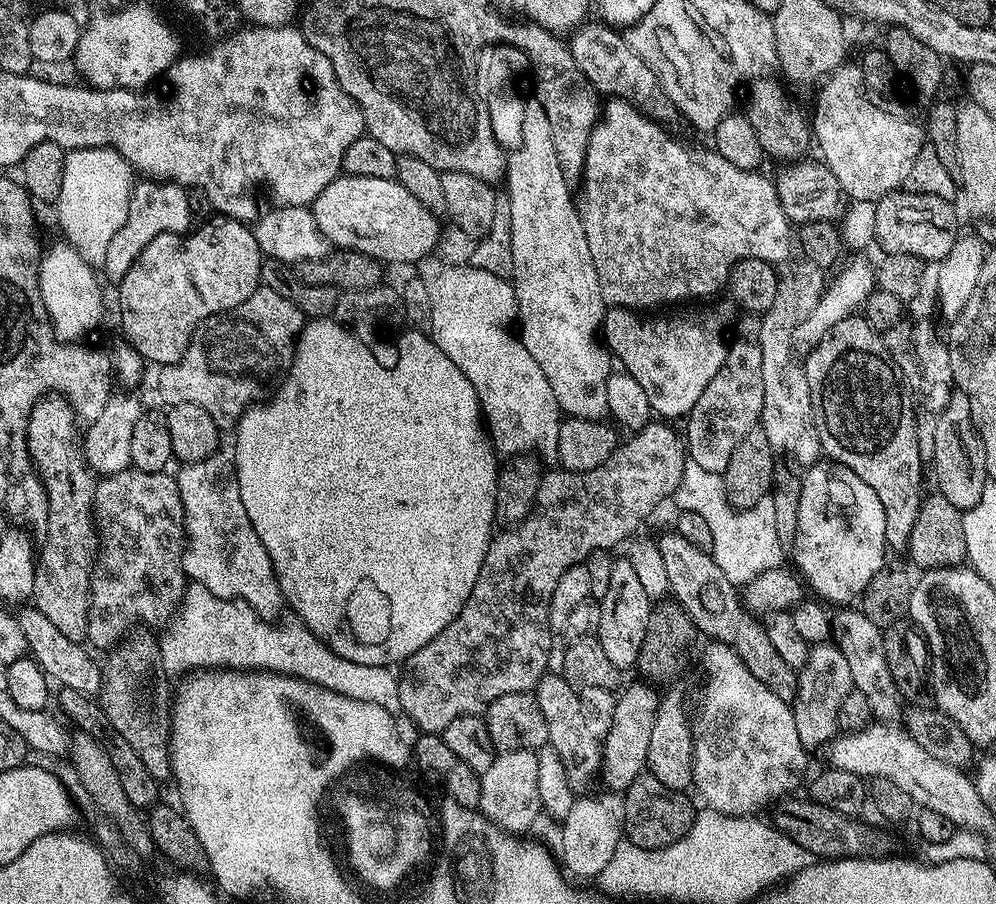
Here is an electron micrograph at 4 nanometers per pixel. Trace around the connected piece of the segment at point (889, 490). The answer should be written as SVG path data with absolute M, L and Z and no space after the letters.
M907 430L896 436L896 444L892 448L884 448L880 456L860 456L860 452L848 452L848 448L836 448L836 461L845 464L874 494L878 494L878 502L882 502L882 510L886 514L887 551L892 554L907 553L910 532L914 530L914 522L918 518L922 491L920 492L920 440L917 430Z

